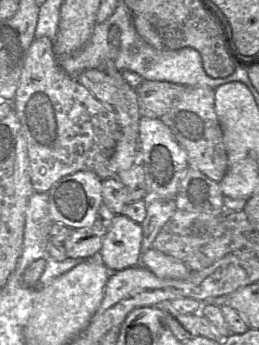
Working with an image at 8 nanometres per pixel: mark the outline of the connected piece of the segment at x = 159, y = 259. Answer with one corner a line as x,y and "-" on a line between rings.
149,249
142,254
140,265
164,279
185,280
191,272
181,260
155,249

